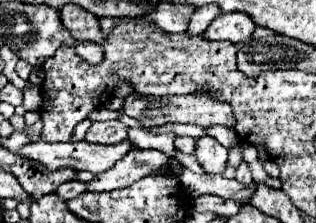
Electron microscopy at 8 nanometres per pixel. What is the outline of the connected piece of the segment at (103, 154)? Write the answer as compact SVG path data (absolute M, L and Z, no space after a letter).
M38 140L22 146L20 150L16 150L16 154L32 162L40 162L48 170L72 168L72 170L88 170L92 174L100 174L110 166L114 166L130 150L132 146L128 140L114 146L96 146L90 142L48 144L44 140Z

